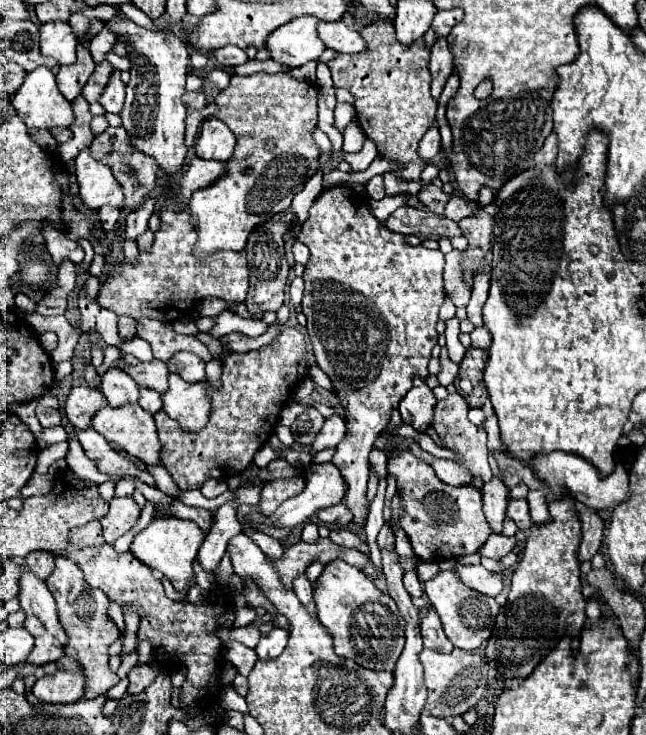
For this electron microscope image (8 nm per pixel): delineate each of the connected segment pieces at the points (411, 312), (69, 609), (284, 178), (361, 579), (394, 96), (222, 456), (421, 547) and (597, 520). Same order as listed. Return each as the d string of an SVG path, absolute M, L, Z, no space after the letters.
M337 185L333 189L323 189L321 195L315 199L311 211L309 211L309 217L307 221L303 223L301 227L301 233L297 237L301 243L305 243L311 251L311 259L309 263L305 265L305 273L303 273L303 279L305 279L305 295L303 295L303 301L301 301L301 307L303 307L303 313L307 315L307 331L309 331L309 339L311 339L311 345L313 345L313 351L315 351L315 359L317 359L317 365L329 375L329 379L333 381L333 387L337 389L339 393L339 401L341 405L345 407L345 421L347 421L347 435L345 439L337 445L337 451L335 451L335 457L333 457L333 463L337 465L337 469L341 471L345 483L349 485L347 489L347 495L345 495L345 505L351 509L353 513L353 523L357 525L365 525L365 517L367 517L367 501L365 501L365 493L367 493L367 479L369 479L369 451L373 449L373 443L377 439L377 435L387 427L389 419L391 419L391 409L399 405L401 397L411 389L411 383L413 383L413 377L419 375L419 377L427 377L429 371L427 371L427 363L429 363L429 357L431 357L431 351L433 347L437 345L437 319L439 319L439 307L443 305L445 301L445 293L443 293L443 253L439 249L431 251L431 249L425 249L423 245L409 245L405 243L405 235L401 233L393 233L391 229L387 229L387 225L383 221L379 221L367 201L353 189L353 187L347 187L347 185Z
M63 555L55 557L55 569L49 575L47 587L57 601L59 623L67 633L65 653L69 657L77 659L85 667L85 671L87 671L85 697L95 699L95 697L107 693L113 685L119 683L117 675L113 671L109 671L109 665L107 665L107 661L109 661L107 647L119 637L117 625L107 615L109 597L101 589L93 589L91 585L87 585L87 581L83 579L81 569L71 559L67 559Z
M255 73L247 77L233 75L229 87L219 93L215 99L219 105L217 117L237 135L237 145L233 157L227 161L225 177L211 187L193 193L189 201L189 211L197 219L197 223L193 223L193 227L197 227L197 245L193 247L193 255L197 259L205 259L207 255L213 255L213 251L241 251L253 227L261 223L263 207L269 207L269 217L285 211L295 193L301 191L305 181L315 175L321 157L311 139L317 125L317 93L317 85L301 83L287 73Z
M331 561L323 569L313 583L313 595L317 619L329 629L335 653L373 671L393 671L405 645L405 621L401 621L397 605L389 595L383 595L367 575L345 561Z
M379 21L361 29L367 49L357 55L337 55L329 61L335 87L351 91L355 97L357 123L361 125L367 139L377 145L381 157L395 161L395 177L403 181L421 181L421 171L427 161L419 157L417 147L425 131L431 127L437 111L437 103L431 97L431 73L429 53L423 39L411 47L403 47L397 37L393 23Z
M287 327L287 329L283 329L277 337L275 337L275 341L271 343L271 345L267 345L267 347L261 347L261 349L257 349L257 351L249 351L249 353L233 353L233 351L229 351L229 355L223 359L223 369L221 369L221 385L219 387L215 387L213 383L209 383L207 379L205 379L205 383L207 383L207 397L209 397L209 401L211 401L211 415L209 415L209 423L201 429L201 431L197 431L197 433L189 433L189 431L183 431L179 425L177 425L177 421L173 421L173 419L169 419L163 411L157 411L157 415L155 415L155 423L157 423L157 435L159 435L159 441L161 441L161 463L167 467L167 471L171 473L171 477L173 477L173 481L175 481L175 485L179 487L179 489L199 489L207 479L223 479L223 481L227 481L227 479L231 479L231 477L235 477L235 475L241 475L251 463L253 463L253 457L255 457L255 453L267 443L267 439L271 437L271 433L273 433L273 429L275 429L275 425L271 425L271 423L279 423L279 417L281 417L281 411L283 411L283 407L287 405L287 401L293 397L293 393L295 393L295 387L305 379L305 377L309 377L309 367L307 367L307 343L305 343L305 337L301 335L301 331L299 329L293 329L293 327Z
M401 451L389 459L389 475L397 479L401 493L401 529L407 533L417 559L441 563L447 557L463 557L477 553L493 533L483 515L481 491L473 485L451 487L443 483L431 465L419 461L409 451Z
M587 509L579 511L579 519L581 519L581 531L583 531L583 537L581 537L581 545L579 545L579 563L583 561L589 561L597 549L601 547L601 541L603 541L603 519L597 515L597 513L591 513Z

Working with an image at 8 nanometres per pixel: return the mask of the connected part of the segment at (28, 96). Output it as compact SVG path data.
M37 67L23 77L23 85L13 95L13 107L31 129L69 127L73 121L71 103L65 101L47 67Z

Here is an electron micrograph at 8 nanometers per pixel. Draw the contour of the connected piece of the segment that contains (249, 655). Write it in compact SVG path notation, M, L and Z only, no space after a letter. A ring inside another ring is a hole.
M227 641L225 643L225 661L231 663L243 677L249 675L249 669L255 665L257 655L251 647L239 643L239 641Z

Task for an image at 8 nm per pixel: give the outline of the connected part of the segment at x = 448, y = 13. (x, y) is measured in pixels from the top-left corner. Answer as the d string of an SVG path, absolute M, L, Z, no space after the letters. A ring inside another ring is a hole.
M454 8L452 10L439 10L432 21L431 28L439 37L445 37L449 35L454 25L463 19L464 12L460 8Z

